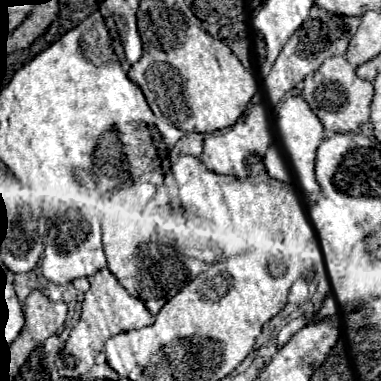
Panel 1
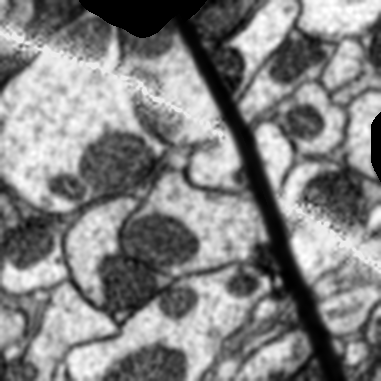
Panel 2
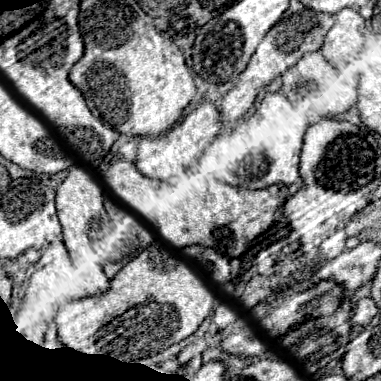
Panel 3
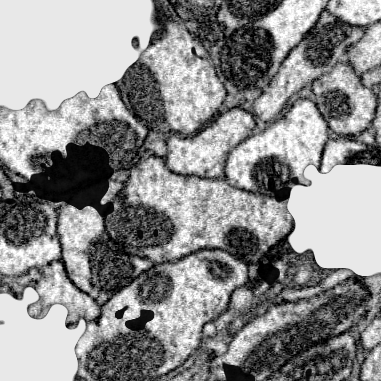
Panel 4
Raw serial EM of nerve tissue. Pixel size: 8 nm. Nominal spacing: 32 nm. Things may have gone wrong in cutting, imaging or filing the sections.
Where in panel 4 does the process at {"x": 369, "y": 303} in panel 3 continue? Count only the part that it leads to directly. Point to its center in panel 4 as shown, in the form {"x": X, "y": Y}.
{"x": 376, "y": 331}

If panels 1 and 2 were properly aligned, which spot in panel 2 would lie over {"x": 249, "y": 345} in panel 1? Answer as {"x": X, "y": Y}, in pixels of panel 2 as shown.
{"x": 210, "y": 360}

